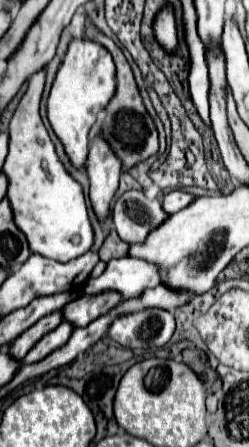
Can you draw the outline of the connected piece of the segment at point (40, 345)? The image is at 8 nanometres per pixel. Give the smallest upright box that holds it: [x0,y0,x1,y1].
[23,322,73,364]

